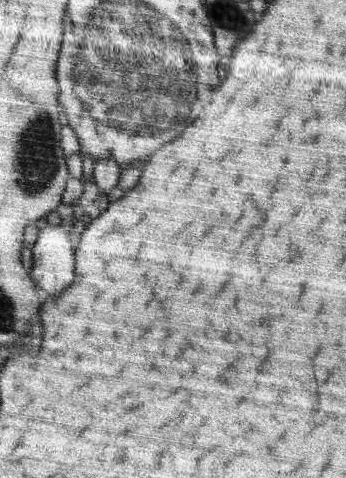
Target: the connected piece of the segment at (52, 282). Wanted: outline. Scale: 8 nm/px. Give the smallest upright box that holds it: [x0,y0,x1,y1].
[29,226,73,298]

